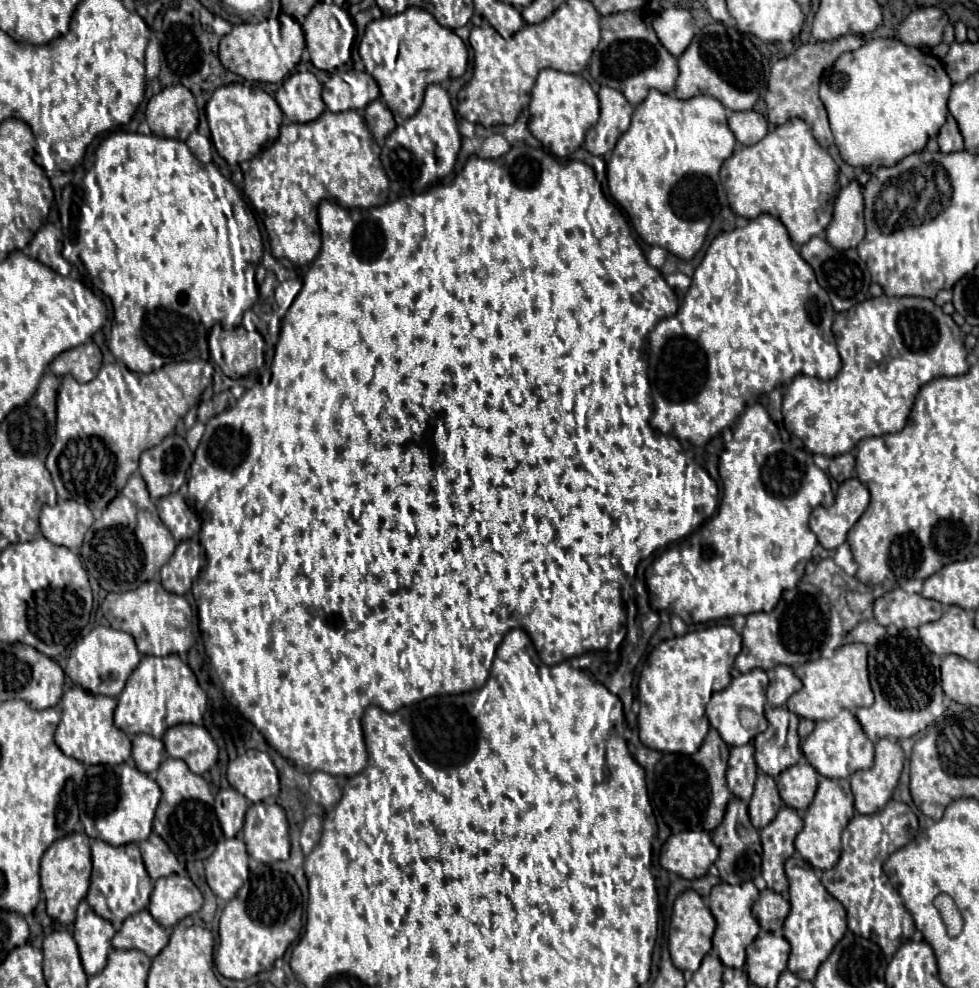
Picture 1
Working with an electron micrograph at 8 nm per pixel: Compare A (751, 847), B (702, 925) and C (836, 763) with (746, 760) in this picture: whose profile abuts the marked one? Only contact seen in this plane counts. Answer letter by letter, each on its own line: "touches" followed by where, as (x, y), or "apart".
A: touches (740, 799)
B: apart
C: apart

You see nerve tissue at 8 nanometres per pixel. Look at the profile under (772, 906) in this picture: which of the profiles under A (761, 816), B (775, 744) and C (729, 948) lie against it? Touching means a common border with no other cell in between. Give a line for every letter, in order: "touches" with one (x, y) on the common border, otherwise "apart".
A: apart
B: apart
C: touches (753, 914)

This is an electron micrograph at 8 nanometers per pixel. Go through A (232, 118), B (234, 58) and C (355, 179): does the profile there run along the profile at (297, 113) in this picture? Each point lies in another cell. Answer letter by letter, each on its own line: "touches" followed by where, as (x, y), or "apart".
A: touches (279, 106)
B: touches (288, 75)
C: touches (308, 121)

